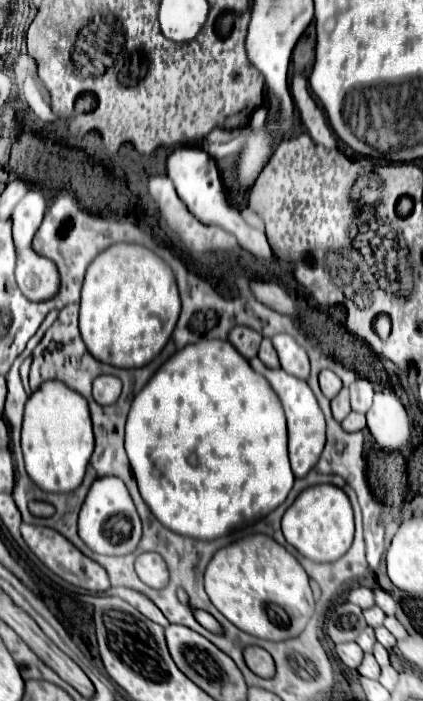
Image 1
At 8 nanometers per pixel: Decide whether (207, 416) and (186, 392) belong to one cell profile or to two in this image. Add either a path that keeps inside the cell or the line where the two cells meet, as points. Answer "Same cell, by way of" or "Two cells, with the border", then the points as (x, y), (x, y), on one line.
Same cell, by way of (200, 401)

